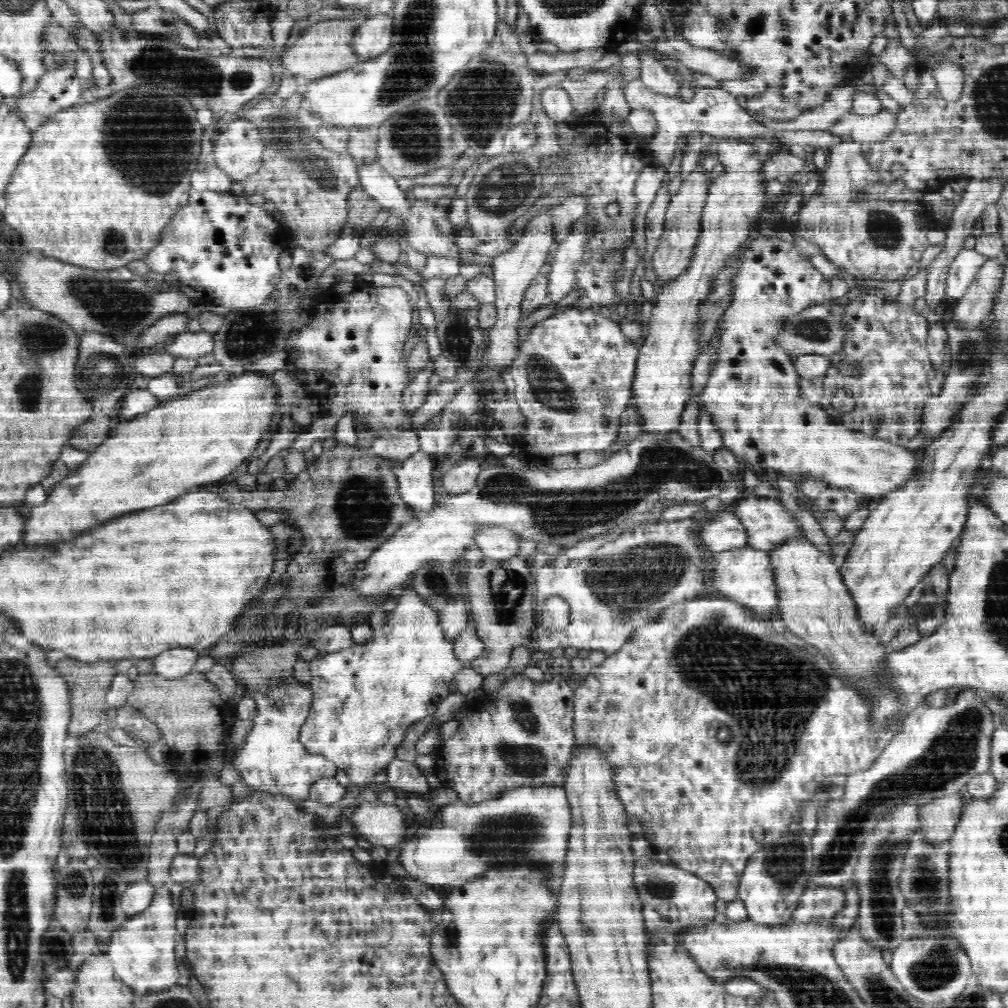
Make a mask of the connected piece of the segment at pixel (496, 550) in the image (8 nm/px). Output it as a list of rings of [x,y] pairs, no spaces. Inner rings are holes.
[[[482,529],[476,540],[486,559],[508,560],[516,557],[518,540],[504,529]]]

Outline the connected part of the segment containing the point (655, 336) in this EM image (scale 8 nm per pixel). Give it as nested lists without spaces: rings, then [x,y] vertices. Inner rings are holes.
[[[762,139],[719,141],[718,159],[725,165],[725,171],[710,184],[702,217],[704,234],[696,249],[693,265],[674,284],[670,284],[664,294],[657,296],[654,301],[656,308],[648,322],[648,334],[637,346],[630,404],[636,407],[638,425],[642,428],[640,434],[670,435],[676,432],[681,423],[688,402],[688,372],[698,355],[696,333],[692,331],[696,328],[694,320],[697,307],[708,295],[712,274],[731,263],[734,252],[749,238],[755,227],[756,216],[767,198],[762,188],[764,181],[759,178],[759,169],[765,162],[764,158],[773,151],[770,143]]]

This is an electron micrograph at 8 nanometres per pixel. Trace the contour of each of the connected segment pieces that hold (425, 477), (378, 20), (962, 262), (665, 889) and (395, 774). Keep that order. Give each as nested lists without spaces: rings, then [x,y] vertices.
[[[424,452],[412,454],[408,460],[394,467],[396,475],[396,491],[402,503],[412,514],[428,512],[436,504],[434,489],[434,458]]]
[[[367,16],[362,18],[356,31],[355,51],[361,61],[372,60],[387,53],[392,47],[395,34],[395,20],[393,16]]]
[[[962,248],[950,260],[944,274],[944,288],[947,298],[960,299],[976,280],[982,265],[990,258],[975,248]]]
[[[640,858],[634,868],[634,884],[638,888],[640,900],[644,902],[644,920],[648,932],[654,940],[672,942],[678,928],[692,922],[712,920],[716,914],[716,892],[714,888],[688,870],[680,870],[674,864],[662,864],[658,860]]]
[[[394,759],[384,771],[383,779],[387,782],[388,788],[402,788],[411,792],[416,792],[418,795],[427,794],[427,781],[421,771],[413,768],[408,761]]]

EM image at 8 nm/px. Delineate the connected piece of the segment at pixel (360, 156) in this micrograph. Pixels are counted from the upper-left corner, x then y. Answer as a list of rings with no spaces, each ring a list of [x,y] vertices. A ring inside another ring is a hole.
[[[378,125],[349,129],[347,153],[360,166],[378,164]]]

